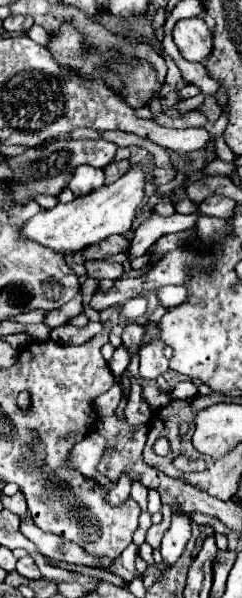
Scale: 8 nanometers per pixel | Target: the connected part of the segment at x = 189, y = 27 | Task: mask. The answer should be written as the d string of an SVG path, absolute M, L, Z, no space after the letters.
M203 18L179 20L171 34L181 56L189 62L203 62L211 54L213 36Z

